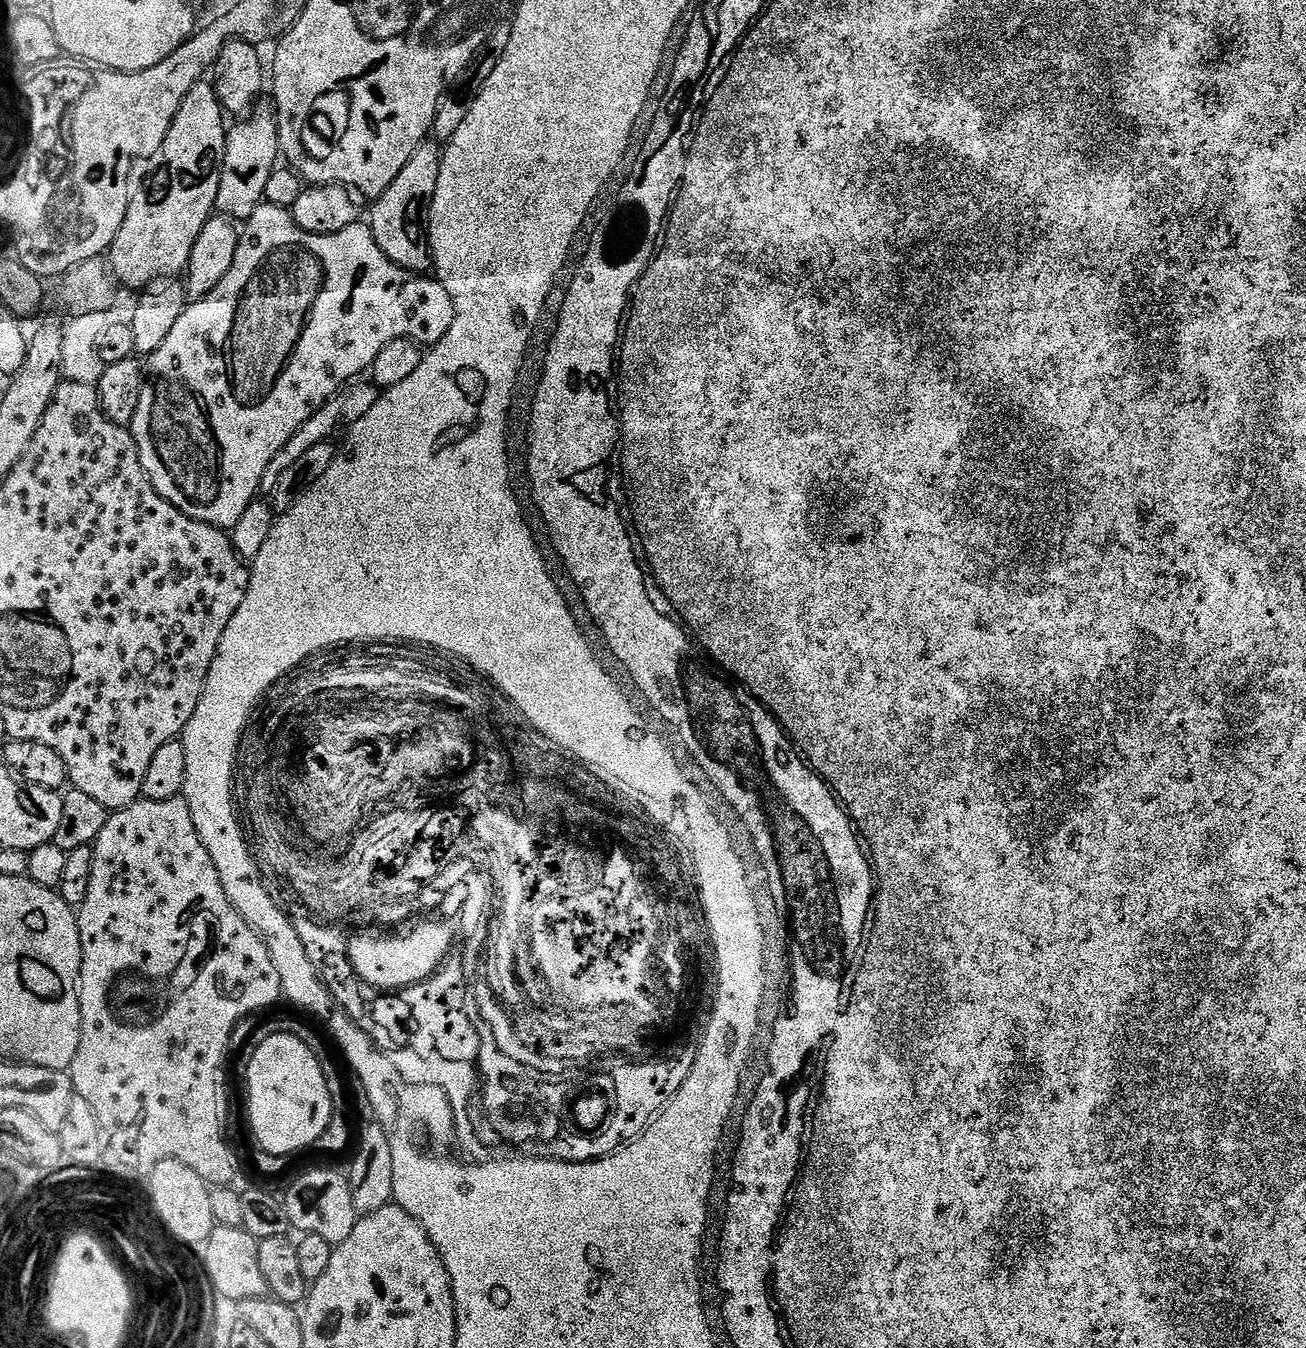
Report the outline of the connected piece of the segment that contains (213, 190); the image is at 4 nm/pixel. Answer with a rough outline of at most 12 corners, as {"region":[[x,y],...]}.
{"region":[[194,85],[106,263],[144,290],[187,269],[229,134]]}

